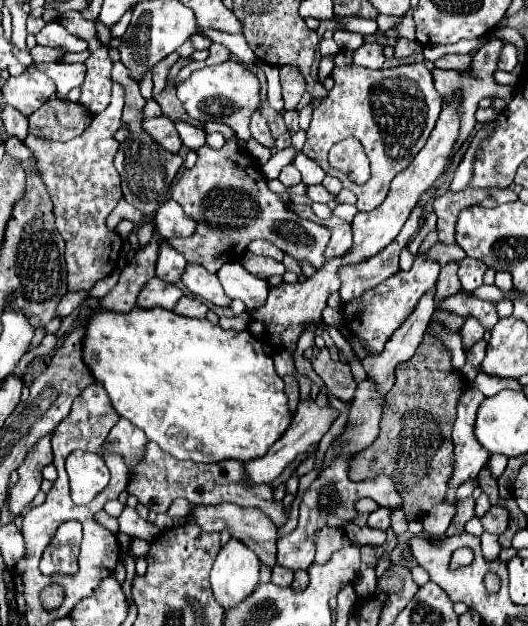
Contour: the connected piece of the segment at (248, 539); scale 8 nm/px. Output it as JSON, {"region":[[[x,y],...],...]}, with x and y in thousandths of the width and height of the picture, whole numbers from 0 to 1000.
{"region":[[[407,805],[407,808],[366,808],[354,821],[354,827],[366,831],[366,837],[373,837],[384,850],[434,850],[438,859],[460,866],[472,879],[479,879],[487,885],[487,891],[517,907],[521,904],[521,866],[525,866],[525,840],[487,812],[453,812],[445,805]]]}

